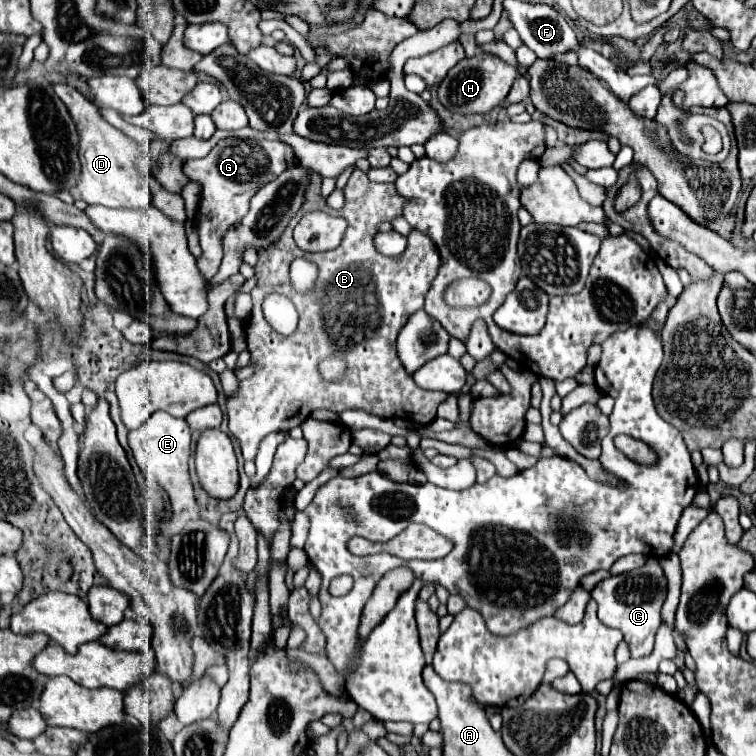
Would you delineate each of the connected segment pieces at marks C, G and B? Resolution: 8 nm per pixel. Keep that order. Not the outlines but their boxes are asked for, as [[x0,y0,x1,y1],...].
[[591,559,667,657],[183,139,295,279],[227,169,447,461]]

